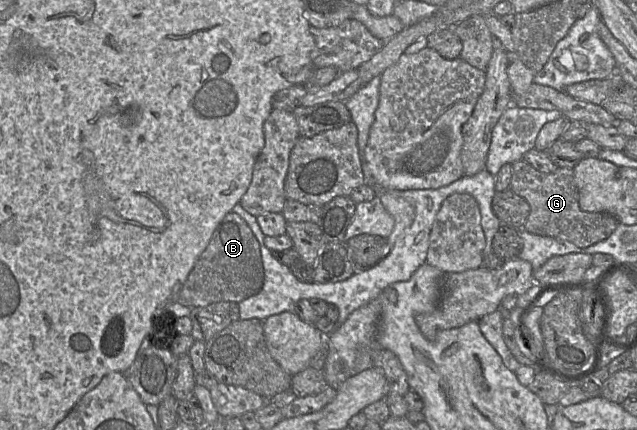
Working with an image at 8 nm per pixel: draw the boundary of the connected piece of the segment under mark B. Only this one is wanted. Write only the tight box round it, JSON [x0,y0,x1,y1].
[179,211,264,307]

